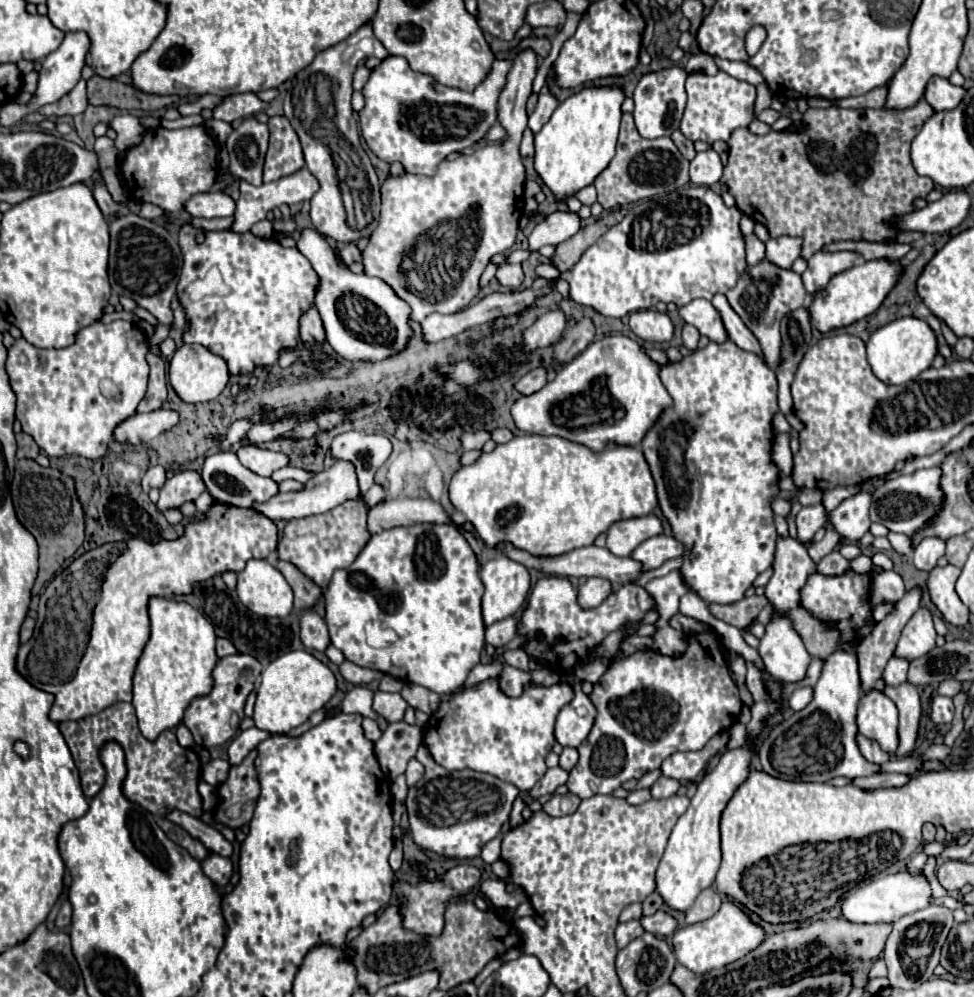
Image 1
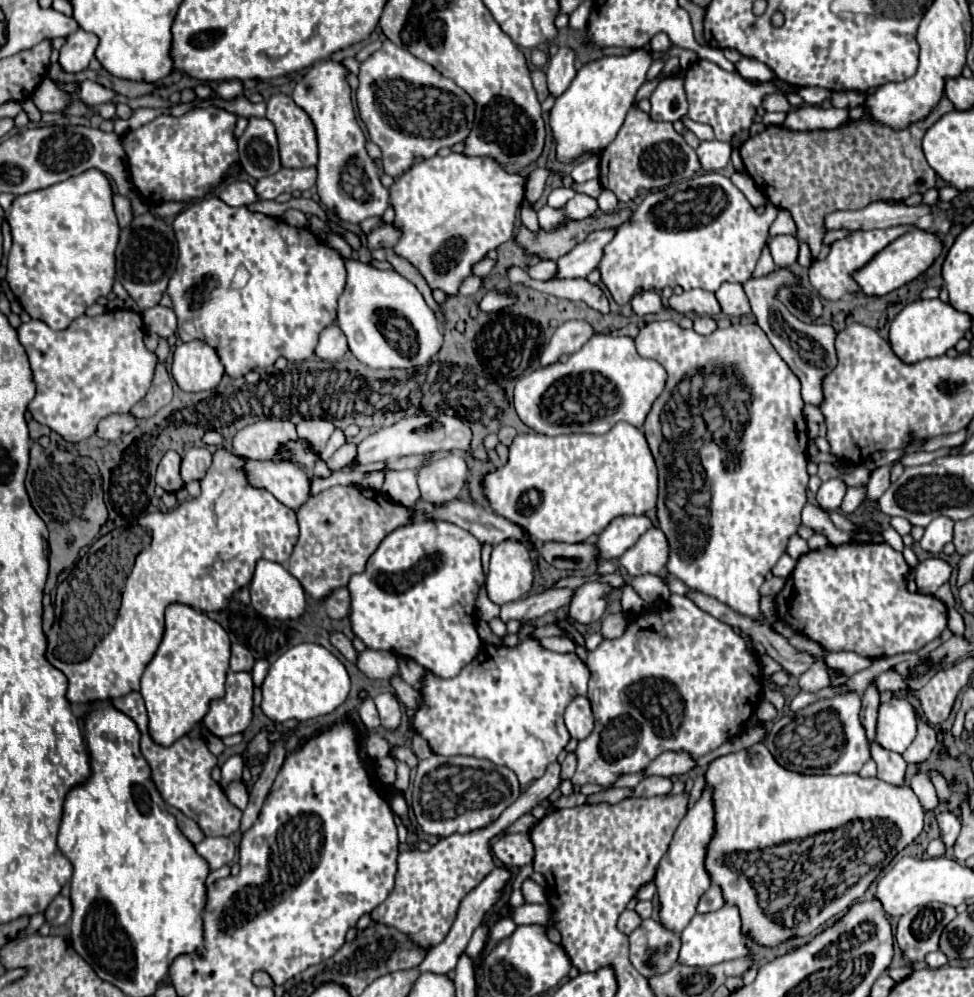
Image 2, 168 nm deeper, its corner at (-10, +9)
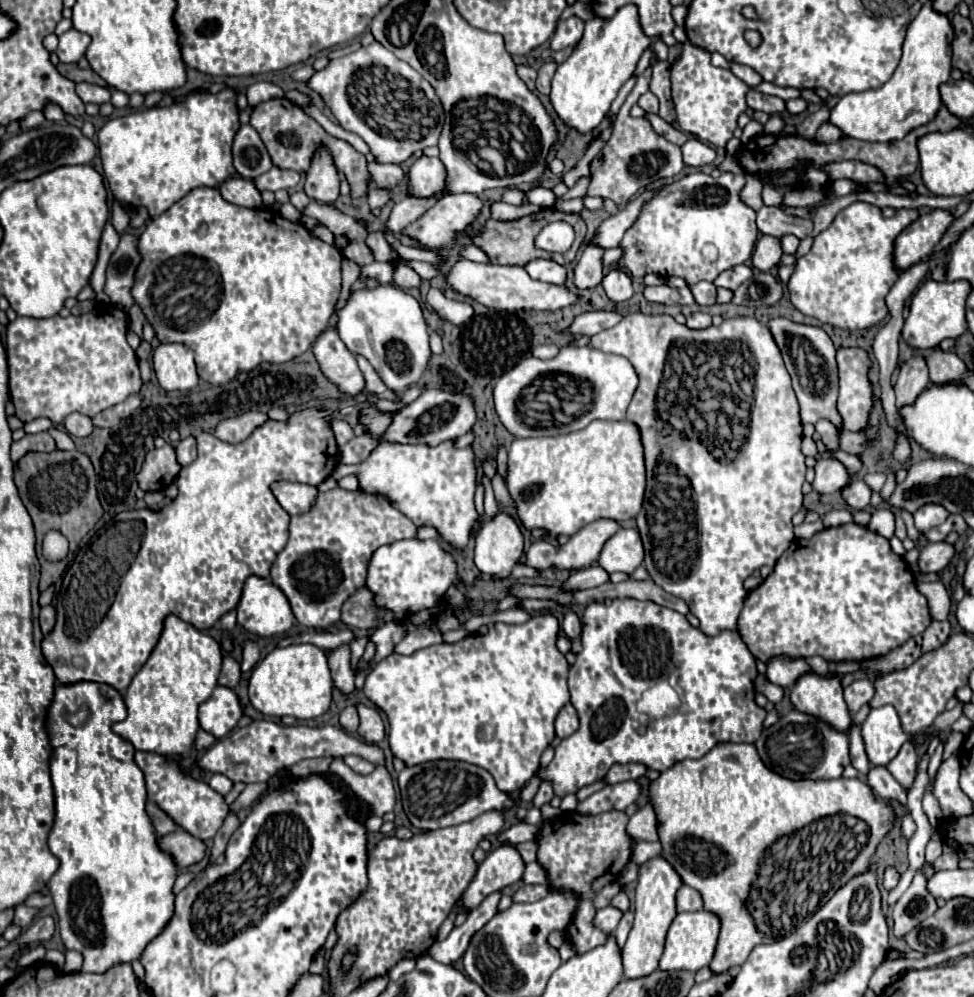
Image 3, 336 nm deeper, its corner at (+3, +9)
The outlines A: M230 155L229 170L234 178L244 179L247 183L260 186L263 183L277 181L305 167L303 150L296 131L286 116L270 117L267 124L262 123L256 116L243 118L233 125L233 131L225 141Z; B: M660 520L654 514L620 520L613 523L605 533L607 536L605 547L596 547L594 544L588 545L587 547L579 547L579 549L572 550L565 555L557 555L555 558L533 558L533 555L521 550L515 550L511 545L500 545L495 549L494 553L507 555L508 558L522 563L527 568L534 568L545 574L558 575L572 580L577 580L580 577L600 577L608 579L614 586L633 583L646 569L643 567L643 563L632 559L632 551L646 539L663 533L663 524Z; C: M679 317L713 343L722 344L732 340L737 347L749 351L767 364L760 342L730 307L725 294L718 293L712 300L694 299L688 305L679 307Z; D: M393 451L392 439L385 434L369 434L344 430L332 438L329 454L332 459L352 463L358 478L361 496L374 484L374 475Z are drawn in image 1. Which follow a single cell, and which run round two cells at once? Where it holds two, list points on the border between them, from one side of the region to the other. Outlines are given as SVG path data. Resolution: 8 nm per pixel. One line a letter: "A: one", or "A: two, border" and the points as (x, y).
A: two, border (267, 124), (268, 145), (262, 165), (263, 182)
B: two, border (605, 547), (618, 556), (630, 556)
C: two, border (711, 300), (711, 304), (721, 317), (723, 327), (729, 339)
D: one

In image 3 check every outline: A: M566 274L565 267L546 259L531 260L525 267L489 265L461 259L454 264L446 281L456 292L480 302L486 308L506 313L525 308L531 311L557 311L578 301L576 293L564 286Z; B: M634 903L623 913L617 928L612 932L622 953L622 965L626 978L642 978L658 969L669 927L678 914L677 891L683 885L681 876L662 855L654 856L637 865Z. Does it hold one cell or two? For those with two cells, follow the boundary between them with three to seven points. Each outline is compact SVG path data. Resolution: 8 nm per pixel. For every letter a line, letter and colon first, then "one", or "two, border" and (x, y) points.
A: two, border (525, 267), (524, 270), (533, 279), (563, 285)
B: two, border (632, 907), (632, 926), (621, 952)

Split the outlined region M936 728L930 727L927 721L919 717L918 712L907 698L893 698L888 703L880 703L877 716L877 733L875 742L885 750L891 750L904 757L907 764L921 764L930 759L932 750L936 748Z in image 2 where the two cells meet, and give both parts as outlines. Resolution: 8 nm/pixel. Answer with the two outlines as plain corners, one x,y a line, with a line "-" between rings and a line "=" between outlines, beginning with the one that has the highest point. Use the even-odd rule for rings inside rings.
893,698
888,703
880,703
877,716
877,733
875,742
885,750
891,750
897,754
902,754
912,744
917,733
918,712
907,698
=
922,717
917,719
917,733
912,741
912,744
908,746
901,755
904,757
904,761
907,764
921,764
927,762
930,759
932,750
936,748
937,738
936,728
930,727
927,721

